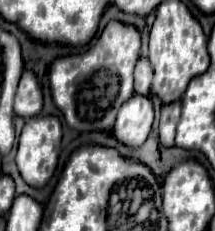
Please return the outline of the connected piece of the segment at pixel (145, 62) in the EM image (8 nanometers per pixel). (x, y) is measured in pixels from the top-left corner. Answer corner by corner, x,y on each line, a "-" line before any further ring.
139,59
139,63
135,65
135,93
147,97
151,79
153,79
153,71
149,59

